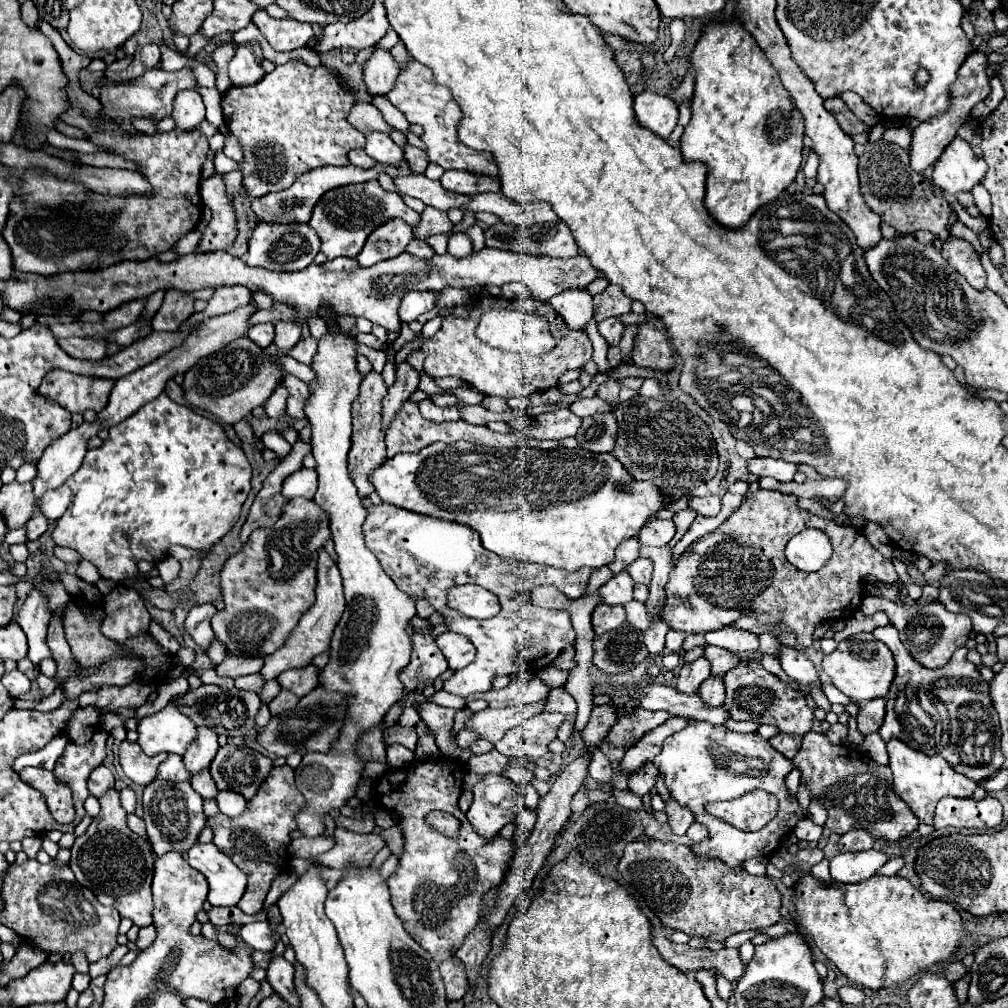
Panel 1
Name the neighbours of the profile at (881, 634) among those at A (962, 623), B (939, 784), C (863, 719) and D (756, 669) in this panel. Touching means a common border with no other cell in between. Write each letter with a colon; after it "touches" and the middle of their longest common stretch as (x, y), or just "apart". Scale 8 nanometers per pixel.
A: touches (923, 663)
B: touches (933, 755)
C: touches (884, 715)
D: apart

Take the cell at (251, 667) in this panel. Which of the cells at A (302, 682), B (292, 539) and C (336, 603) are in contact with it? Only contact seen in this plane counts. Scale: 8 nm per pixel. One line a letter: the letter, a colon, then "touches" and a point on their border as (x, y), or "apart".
A: apart
B: touches (246, 654)
C: touches (263, 663)

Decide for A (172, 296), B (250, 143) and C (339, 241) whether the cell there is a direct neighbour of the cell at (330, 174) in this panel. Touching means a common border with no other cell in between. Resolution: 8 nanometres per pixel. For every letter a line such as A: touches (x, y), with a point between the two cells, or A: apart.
A: apart
B: touches (297, 175)
C: touches (336, 187)

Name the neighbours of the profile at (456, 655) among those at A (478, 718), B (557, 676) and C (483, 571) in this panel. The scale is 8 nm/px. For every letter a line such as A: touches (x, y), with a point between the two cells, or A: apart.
A: apart
B: apart
C: touches (471, 642)

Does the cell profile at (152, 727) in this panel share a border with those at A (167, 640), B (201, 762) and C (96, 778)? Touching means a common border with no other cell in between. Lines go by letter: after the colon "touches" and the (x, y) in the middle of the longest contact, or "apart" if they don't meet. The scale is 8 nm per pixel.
A: apart
B: touches (191, 743)
C: apart

